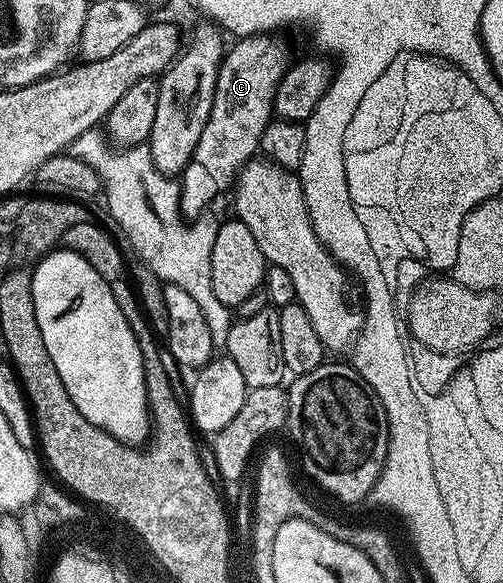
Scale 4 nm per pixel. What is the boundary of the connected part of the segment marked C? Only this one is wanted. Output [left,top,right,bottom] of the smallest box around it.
[179,33,291,218]

